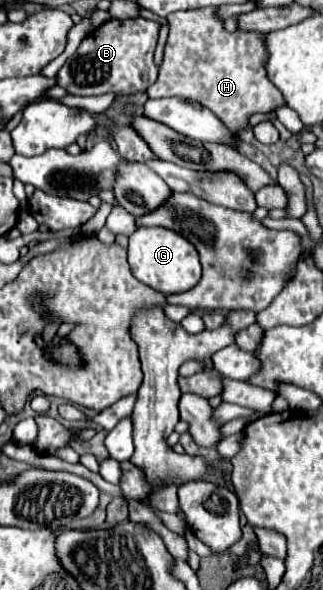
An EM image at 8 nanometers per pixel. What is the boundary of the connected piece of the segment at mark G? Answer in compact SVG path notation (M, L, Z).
M140 226L130 236L128 262L130 262L134 276L140 282L148 284L150 288L166 296L190 290L200 280L200 262L198 262L196 248L178 232L172 232L162 226Z

